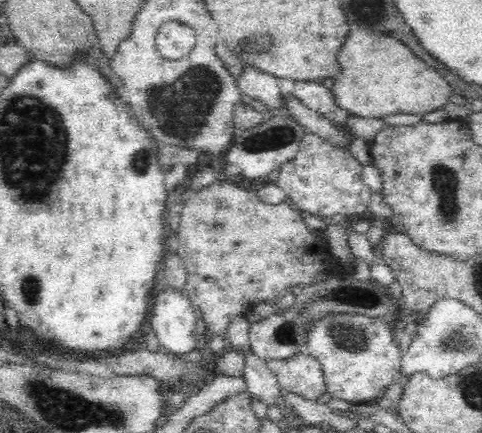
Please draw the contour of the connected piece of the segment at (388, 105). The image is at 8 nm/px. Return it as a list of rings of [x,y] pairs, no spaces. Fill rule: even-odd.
[[[353,30],[347,36],[347,42],[342,44],[343,48],[337,54],[338,66],[343,68],[343,74],[335,80],[332,86],[334,102],[345,110],[348,115],[362,116],[363,118],[381,118],[389,114],[415,113],[427,114],[433,110],[439,110],[449,102],[454,92],[449,82],[431,66],[427,66],[421,58],[415,56],[411,48],[407,48],[401,40],[393,36],[383,36],[379,32],[369,30]]]

